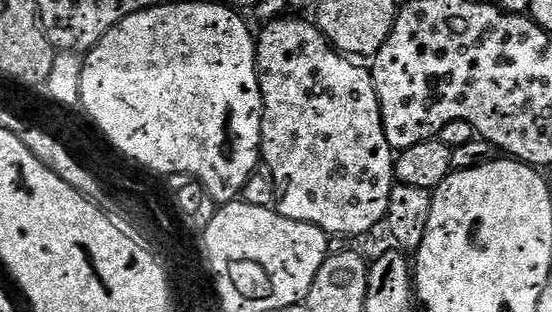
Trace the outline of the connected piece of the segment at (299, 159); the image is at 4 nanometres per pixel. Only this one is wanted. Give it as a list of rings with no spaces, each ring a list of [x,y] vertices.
[[[274,18],[259,31],[256,36],[258,45],[258,75],[260,77],[260,90],[262,91],[262,160],[272,166],[272,178],[276,178],[278,202],[276,211],[284,218],[304,222],[316,226],[322,232],[334,238],[347,238],[346,236],[365,237],[375,227],[381,225],[386,218],[388,198],[392,194],[396,177],[394,175],[395,149],[391,148],[388,138],[384,134],[382,125],[382,111],[378,95],[374,89],[374,77],[369,67],[361,68],[361,63],[355,62],[351,57],[341,53],[323,34],[317,23],[302,18]]]

